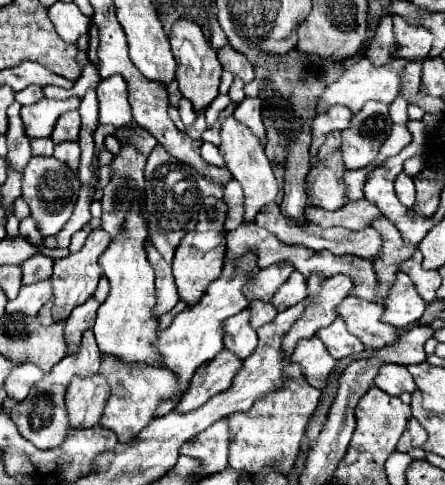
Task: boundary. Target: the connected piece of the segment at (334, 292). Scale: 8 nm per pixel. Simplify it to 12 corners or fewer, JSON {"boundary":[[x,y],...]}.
{"boundary":[[346,274],[326,278],[316,302],[284,336],[292,354],[298,340],[312,338],[330,326],[336,308],[352,294]]}

